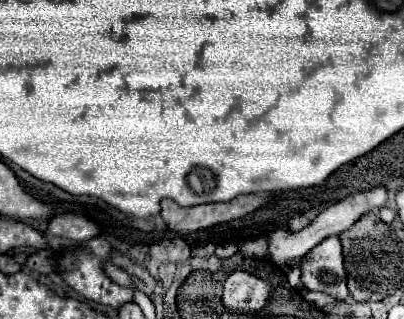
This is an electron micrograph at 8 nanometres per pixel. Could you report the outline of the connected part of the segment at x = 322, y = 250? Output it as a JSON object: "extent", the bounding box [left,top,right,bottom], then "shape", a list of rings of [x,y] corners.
{"extent":[301,237,349,299],"shape":[[[327,237],[301,259],[303,285],[309,291],[323,291],[337,299],[349,295],[343,269],[343,253],[339,237]]]}

